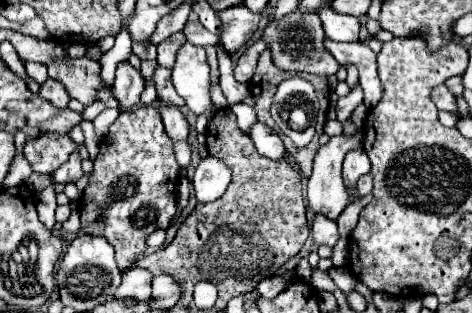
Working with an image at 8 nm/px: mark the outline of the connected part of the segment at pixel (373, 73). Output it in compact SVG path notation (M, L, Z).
M324 40L324 46L340 64L354 64L360 72L360 86L364 90L364 104L374 107L382 98L382 88L378 80L378 62L376 52L372 52L362 42L332 42Z

